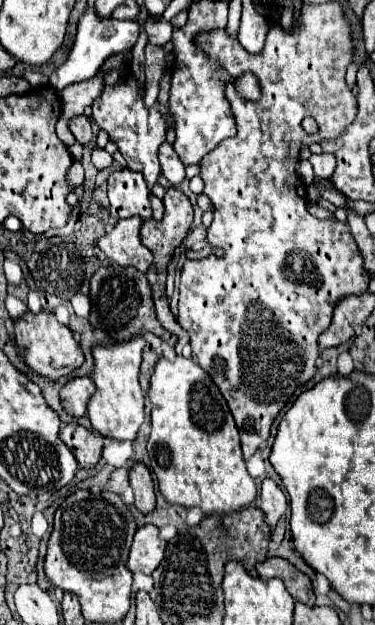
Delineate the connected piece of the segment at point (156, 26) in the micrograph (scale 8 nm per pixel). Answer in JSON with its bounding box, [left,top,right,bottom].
[143,16,172,46]

